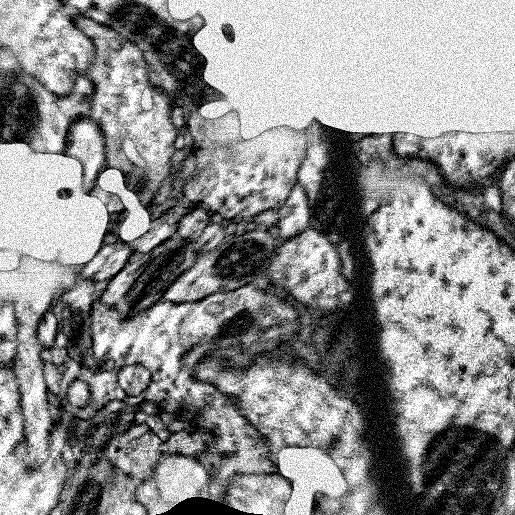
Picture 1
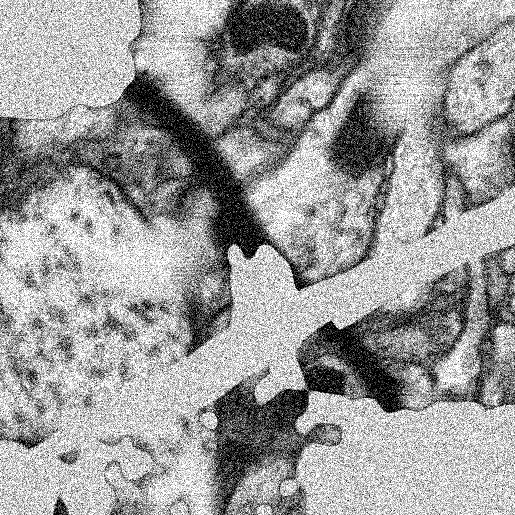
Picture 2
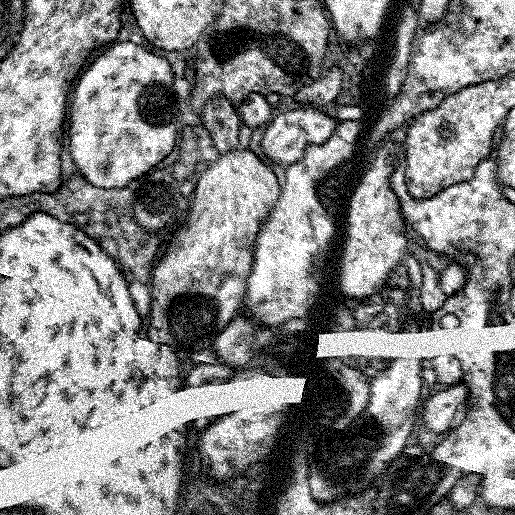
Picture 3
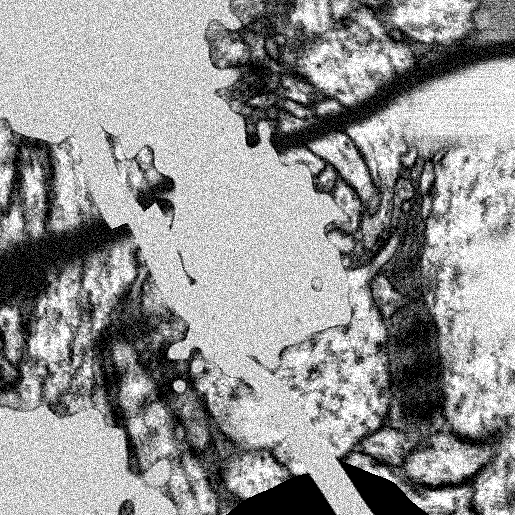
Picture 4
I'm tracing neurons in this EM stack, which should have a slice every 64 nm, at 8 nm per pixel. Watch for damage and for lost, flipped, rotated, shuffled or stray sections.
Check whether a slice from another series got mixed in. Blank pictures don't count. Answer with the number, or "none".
4

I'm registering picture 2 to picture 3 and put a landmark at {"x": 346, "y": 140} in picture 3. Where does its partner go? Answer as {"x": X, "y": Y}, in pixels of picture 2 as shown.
{"x": 344, "y": 97}

